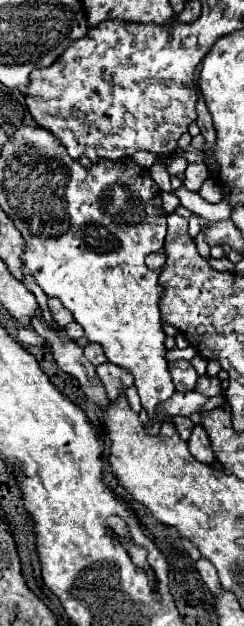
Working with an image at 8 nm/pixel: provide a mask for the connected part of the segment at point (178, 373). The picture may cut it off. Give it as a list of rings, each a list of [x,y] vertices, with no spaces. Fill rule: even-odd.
[[[185,359],[171,361],[169,371],[171,371],[171,379],[173,379],[177,391],[193,391],[195,389],[199,375],[197,375],[195,367],[191,365],[191,361],[185,361]]]

